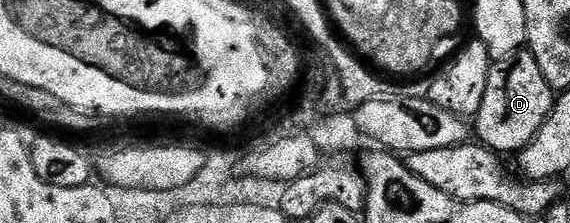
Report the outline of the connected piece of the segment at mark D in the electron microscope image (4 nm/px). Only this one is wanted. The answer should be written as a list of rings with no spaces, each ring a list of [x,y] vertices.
[[[530,51],[514,53],[503,61],[493,64],[490,79],[486,83],[486,95],[482,98],[482,107],[474,118],[474,133],[477,133],[479,144],[488,146],[497,154],[519,154],[538,135],[542,123],[552,110],[554,91],[542,75],[542,67]]]

